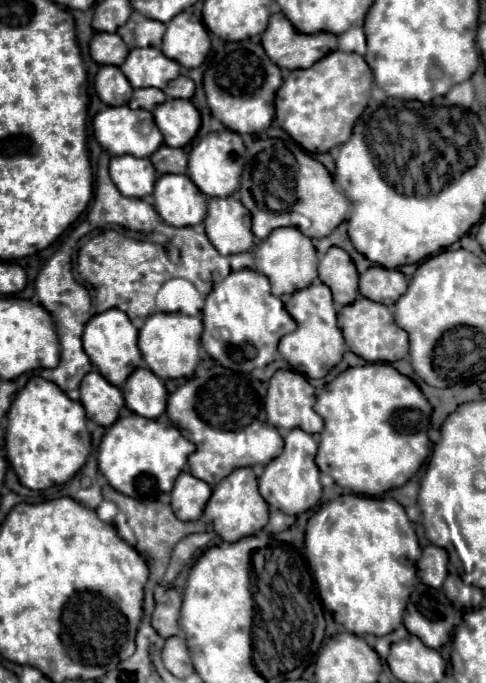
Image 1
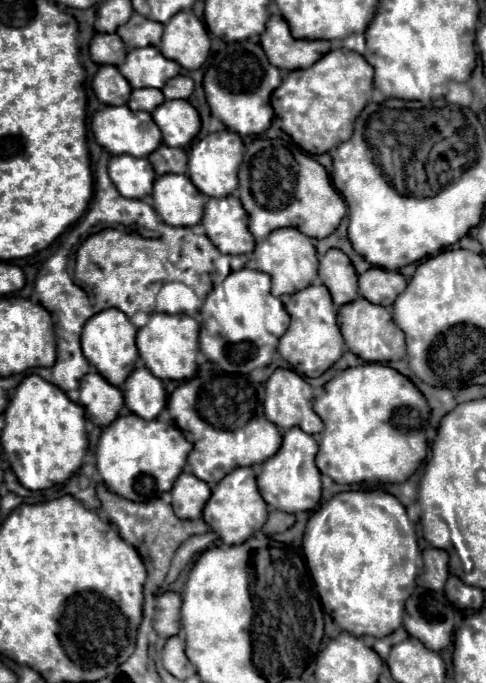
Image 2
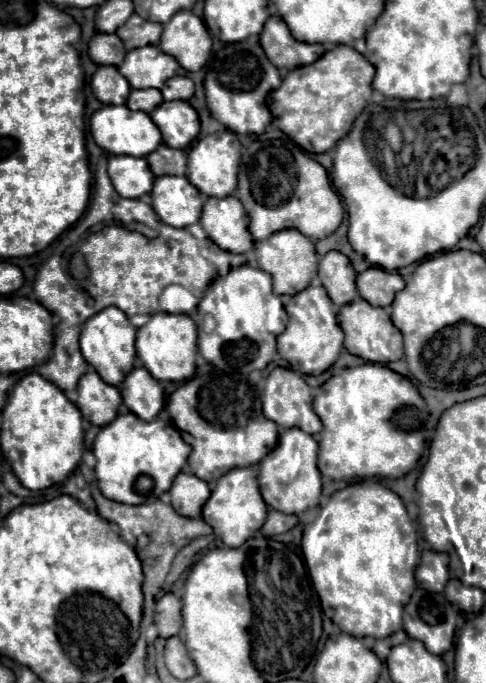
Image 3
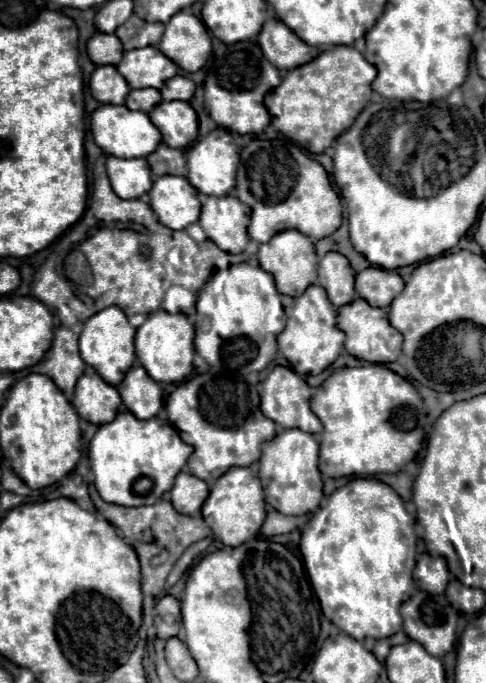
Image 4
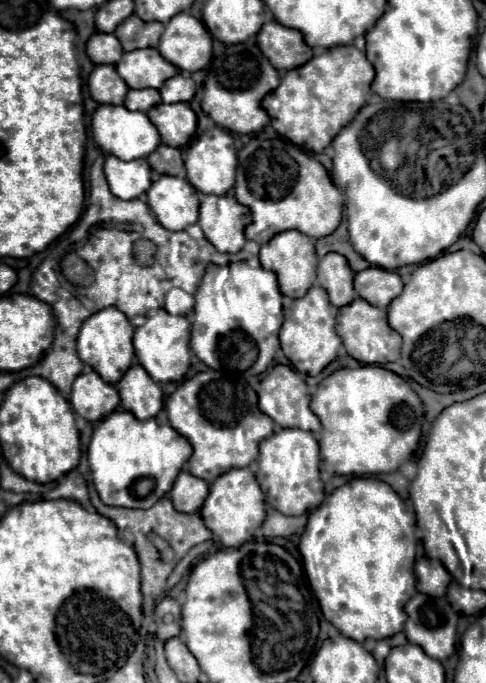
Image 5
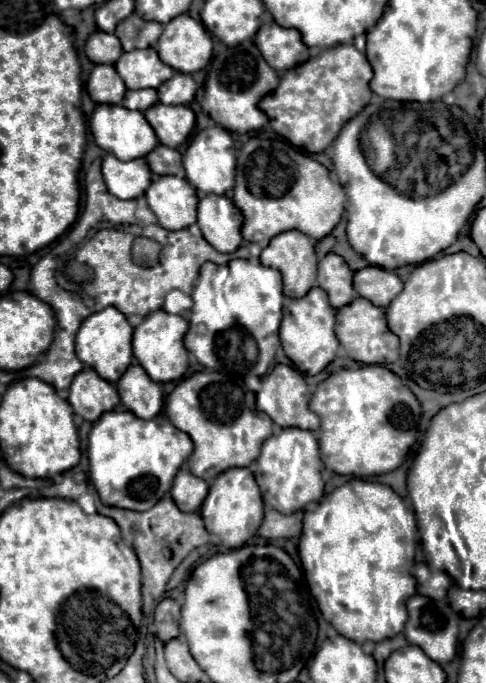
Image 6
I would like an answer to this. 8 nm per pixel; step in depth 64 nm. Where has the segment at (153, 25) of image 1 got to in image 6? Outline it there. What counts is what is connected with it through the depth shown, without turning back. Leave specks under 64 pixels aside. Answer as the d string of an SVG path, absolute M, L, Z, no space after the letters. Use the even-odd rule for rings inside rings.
M132 14L132 16L128 16L128 20L122 20L116 26L114 34L120 38L124 52L130 52L130 50L136 50L136 48L154 46L158 42L162 30L164 30L162 24L146 22L146 20L140 20L140 16Z

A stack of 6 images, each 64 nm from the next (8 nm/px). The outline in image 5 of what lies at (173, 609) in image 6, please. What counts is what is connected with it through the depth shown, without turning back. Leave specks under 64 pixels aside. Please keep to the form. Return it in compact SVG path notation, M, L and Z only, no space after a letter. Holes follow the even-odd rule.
M164 598L158 602L156 606L156 626L158 626L158 632L156 636L160 640L170 640L174 636L180 634L180 604L174 600L174 598Z

